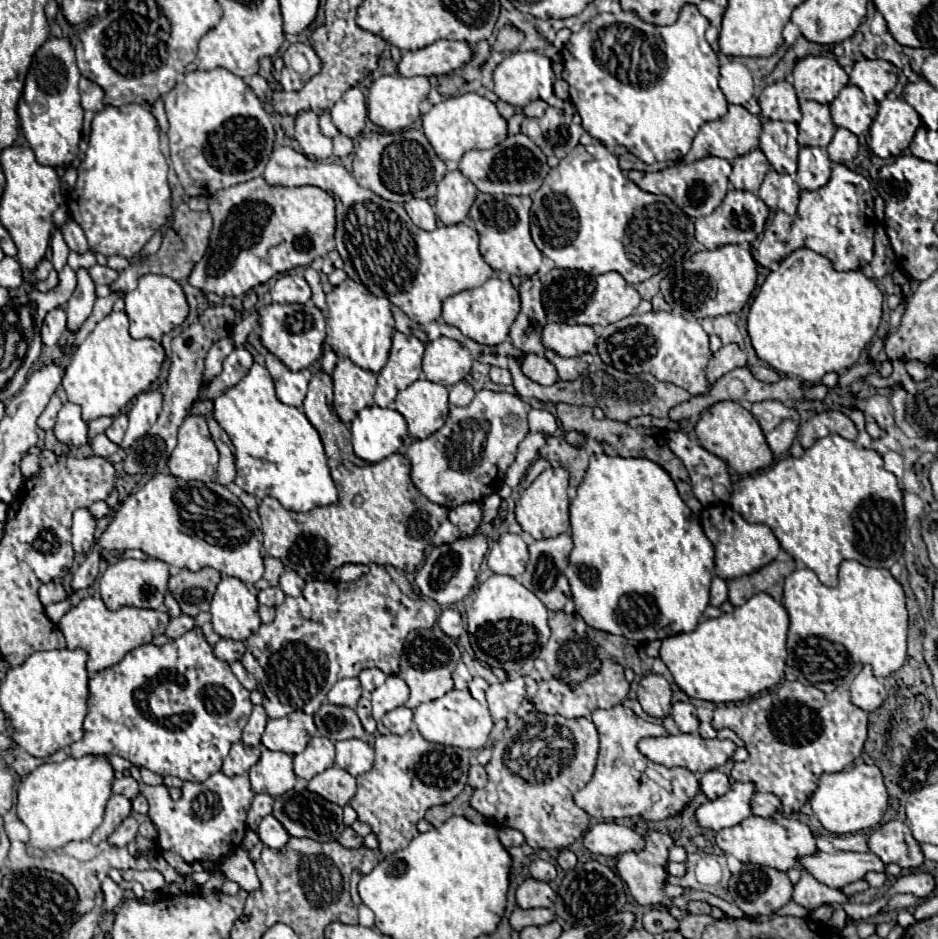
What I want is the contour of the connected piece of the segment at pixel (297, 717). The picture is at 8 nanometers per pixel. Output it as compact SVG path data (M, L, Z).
M293 711L281 719L269 719L261 743L267 749L297 755L315 735L317 727L313 723L313 717L305 715L303 711Z

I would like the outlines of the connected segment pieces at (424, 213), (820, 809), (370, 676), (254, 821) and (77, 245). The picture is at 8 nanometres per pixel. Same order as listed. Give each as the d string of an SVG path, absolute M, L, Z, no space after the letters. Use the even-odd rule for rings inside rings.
M409 199L405 203L405 211L407 215L411 217L411 221L419 227L419 229L425 229L425 231L433 231L437 225L435 225L435 213L433 213L433 207L425 201L425 199Z
M859 763L847 771L823 773L809 803L827 831L837 835L859 833L875 827L883 819L883 813L887 811L887 789L881 771L875 765Z
M363 669L363 671L359 673L361 687L363 687L363 691L369 691L369 693L371 693L375 687L383 685L385 679L387 679L387 675L385 675L383 671L379 671L379 669Z
M259 793L253 797L251 807L247 811L247 827L255 831L255 827L259 825L259 819L263 819L265 815L269 815L273 809L273 797L267 793Z
M73 219L67 221L67 223L61 227L61 233L63 233L63 239L65 239L65 243L69 245L71 251L75 251L75 253L85 253L85 251L89 249L87 237L85 237L83 229L81 229Z

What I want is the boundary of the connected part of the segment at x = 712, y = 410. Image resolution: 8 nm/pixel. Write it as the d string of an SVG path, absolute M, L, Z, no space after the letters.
M719 401L719 403L711 405L709 409L705 409L701 413L701 419L695 425L695 431L697 431L697 439L703 449L721 457L731 469L735 469L741 475L765 469L773 463L773 453L763 437L759 423L737 401Z

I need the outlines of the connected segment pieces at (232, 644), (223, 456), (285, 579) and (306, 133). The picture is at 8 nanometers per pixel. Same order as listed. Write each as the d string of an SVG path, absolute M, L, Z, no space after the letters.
M219 639L217 645L213 647L213 653L217 659L233 663L239 661L245 653L245 645L241 641L233 641L233 639Z
M207 415L207 425L211 431L211 437L215 441L215 447L219 451L219 467L217 467L217 477L221 485L229 485L235 481L237 467L235 467L235 447L227 433L219 427L219 423L213 419L213 415Z
M287 571L279 579L279 589L291 597L297 597L303 591L303 585L305 585L305 581L295 571Z
M301 111L295 117L295 139L305 155L315 159L327 159L333 155L331 137L325 137L319 129L319 117L313 111Z

